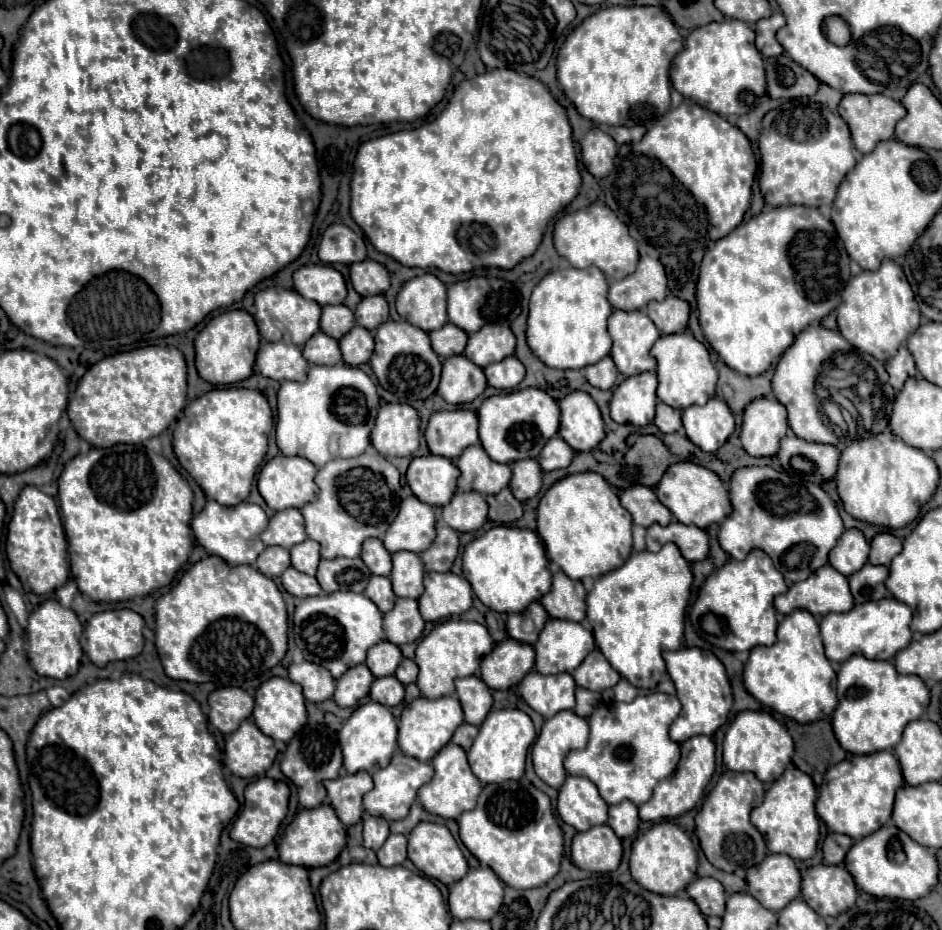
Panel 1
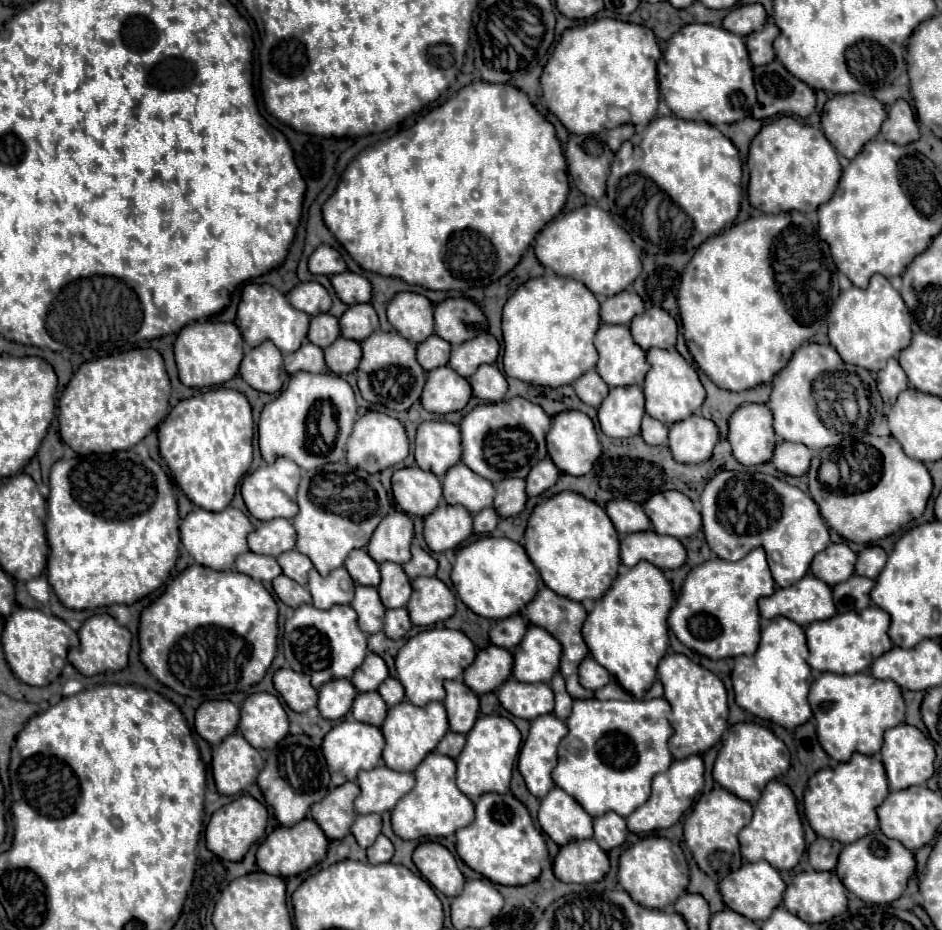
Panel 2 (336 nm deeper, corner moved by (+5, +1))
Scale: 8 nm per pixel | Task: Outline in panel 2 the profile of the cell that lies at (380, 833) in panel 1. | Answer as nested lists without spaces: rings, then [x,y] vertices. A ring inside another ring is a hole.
[[[369,813],[369,815],[357,815],[351,827],[351,833],[355,835],[357,843],[367,849],[375,843],[377,835],[381,833],[381,815]]]

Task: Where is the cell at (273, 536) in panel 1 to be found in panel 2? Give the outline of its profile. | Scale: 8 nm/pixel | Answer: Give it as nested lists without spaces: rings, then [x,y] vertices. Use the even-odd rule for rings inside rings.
[[[271,519],[261,523],[249,537],[249,549],[259,555],[271,555],[277,557],[285,551],[295,549],[297,533],[289,519]]]

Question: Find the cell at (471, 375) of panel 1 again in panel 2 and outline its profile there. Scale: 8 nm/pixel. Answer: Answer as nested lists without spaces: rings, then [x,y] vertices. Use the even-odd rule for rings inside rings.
[[[437,367],[427,373],[427,383],[421,393],[421,405],[431,413],[461,411],[471,399],[471,385],[451,367]]]

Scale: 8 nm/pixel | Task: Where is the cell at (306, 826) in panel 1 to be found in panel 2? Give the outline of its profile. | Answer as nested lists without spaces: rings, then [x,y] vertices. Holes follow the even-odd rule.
[[[303,819],[301,823],[297,823],[293,827],[277,827],[259,845],[257,867],[263,873],[277,875],[283,879],[291,877],[291,875],[299,875],[299,873],[305,873],[307,869],[315,867],[319,861],[323,861],[323,857],[327,853],[327,845],[329,845],[329,839],[325,837],[325,833],[317,827],[317,823],[313,819]]]

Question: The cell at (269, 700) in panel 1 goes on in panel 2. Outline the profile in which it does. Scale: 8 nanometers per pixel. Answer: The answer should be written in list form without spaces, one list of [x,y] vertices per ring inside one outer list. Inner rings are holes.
[[[271,693],[249,695],[241,707],[239,733],[255,749],[273,749],[289,733],[289,721],[279,699]]]

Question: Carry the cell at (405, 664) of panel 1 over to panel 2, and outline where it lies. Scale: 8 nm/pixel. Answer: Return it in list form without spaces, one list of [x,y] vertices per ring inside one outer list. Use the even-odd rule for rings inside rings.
[[[387,677],[385,683],[381,683],[381,687],[377,691],[379,691],[379,695],[383,697],[383,701],[389,707],[393,707],[393,705],[397,705],[397,703],[401,703],[405,699],[403,685],[397,679],[393,679],[393,677]]]

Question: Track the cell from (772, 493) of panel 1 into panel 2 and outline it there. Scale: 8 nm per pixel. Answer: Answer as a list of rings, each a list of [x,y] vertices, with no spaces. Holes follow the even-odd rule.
[[[717,473],[701,493],[701,517],[705,539],[719,559],[739,561],[755,547],[763,547],[779,587],[805,577],[811,559],[829,545],[829,529],[815,501],[801,489],[763,473]]]

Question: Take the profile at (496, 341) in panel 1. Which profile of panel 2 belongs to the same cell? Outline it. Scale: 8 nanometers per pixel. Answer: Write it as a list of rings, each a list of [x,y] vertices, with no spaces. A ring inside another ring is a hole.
[[[481,333],[475,339],[469,339],[451,351],[449,367],[461,377],[471,377],[479,365],[495,363],[499,355],[499,343],[491,333]]]

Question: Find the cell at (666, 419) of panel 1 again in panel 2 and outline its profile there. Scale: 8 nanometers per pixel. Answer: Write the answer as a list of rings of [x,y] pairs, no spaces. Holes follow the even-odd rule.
[[[649,415],[643,417],[641,437],[647,445],[663,445],[663,443],[667,443],[667,435],[669,435],[669,429],[667,429],[665,423],[661,423],[657,419],[651,419]]]

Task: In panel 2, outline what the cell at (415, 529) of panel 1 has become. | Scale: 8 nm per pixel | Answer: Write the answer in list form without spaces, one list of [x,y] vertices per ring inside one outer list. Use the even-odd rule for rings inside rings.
[[[391,511],[373,533],[367,553],[373,561],[393,561],[407,563],[411,559],[411,541],[413,541],[413,523],[403,511]]]

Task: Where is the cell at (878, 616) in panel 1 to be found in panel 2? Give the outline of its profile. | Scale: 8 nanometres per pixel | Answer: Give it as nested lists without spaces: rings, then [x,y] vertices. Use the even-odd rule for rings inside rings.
[[[875,605],[867,607],[865,611],[849,611],[845,615],[833,615],[831,619],[811,623],[805,629],[809,647],[809,667],[815,671],[831,671],[837,675],[853,675],[867,671],[873,659],[881,657],[885,651],[893,647],[887,635],[889,623],[889,615]]]

